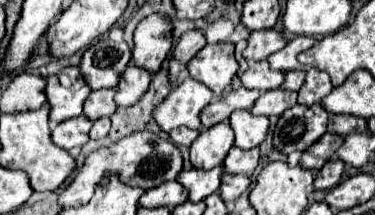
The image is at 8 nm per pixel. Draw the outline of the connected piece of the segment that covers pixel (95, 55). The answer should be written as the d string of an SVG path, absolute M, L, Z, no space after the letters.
M101 38L85 50L79 70L85 82L93 90L115 88L129 60L131 60L131 48L125 42L113 42L109 38Z

